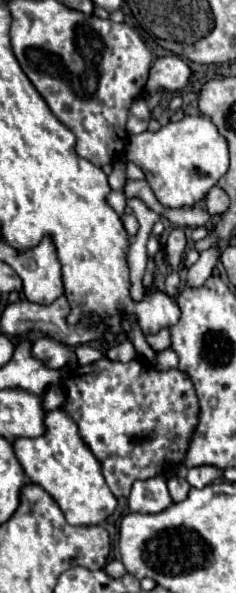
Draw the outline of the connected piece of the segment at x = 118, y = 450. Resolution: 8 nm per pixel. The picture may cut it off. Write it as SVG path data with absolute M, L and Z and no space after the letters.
M102 357L90 363L88 369L72 369L64 379L64 389L66 401L62 409L76 421L80 437L100 461L102 475L116 497L128 497L134 481L158 477L182 463L188 449L188 439L198 423L198 399L192 381L180 369L156 371L154 367L142 365L142 361L120 363Z

